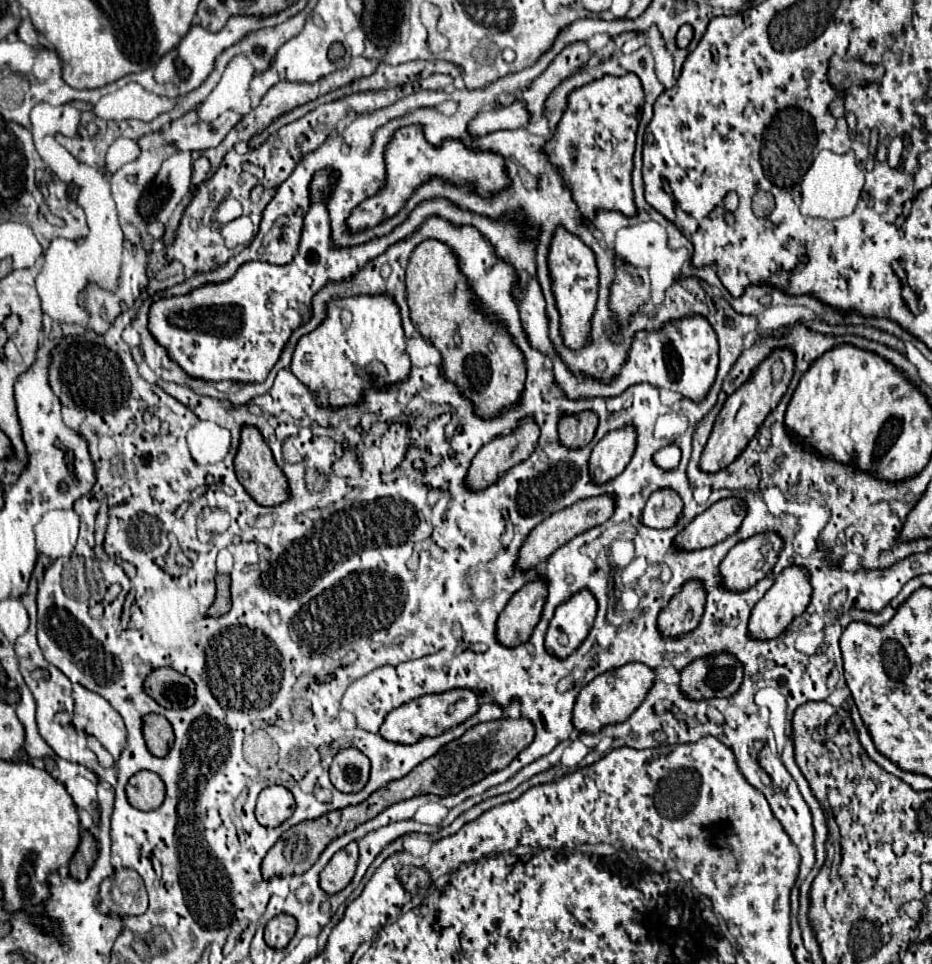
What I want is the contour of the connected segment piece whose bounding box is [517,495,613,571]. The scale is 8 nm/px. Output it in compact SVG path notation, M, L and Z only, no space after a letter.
M607 495L583 499L583 501L577 501L575 505L567 507L567 509L563 509L563 511L553 513L549 519L539 523L529 533L529 537L525 539L525 543L523 543L521 551L519 551L519 557L517 557L517 567L521 567L521 571L529 571L529 567L537 567L541 561L549 559L549 555L553 555L553 551L557 551L557 547L565 545L575 535L579 535L579 533L583 533L583 531L587 531L587 529L591 529L595 525L605 523L611 515L613 515L613 499L607 497Z

